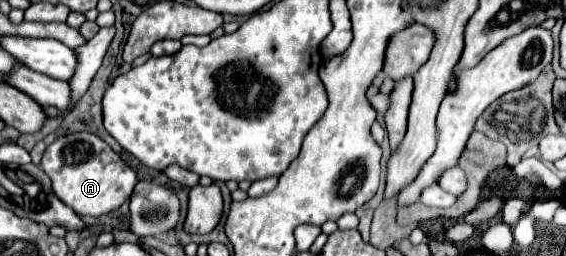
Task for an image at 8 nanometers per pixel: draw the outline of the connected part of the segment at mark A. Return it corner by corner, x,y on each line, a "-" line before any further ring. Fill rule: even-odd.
77,132
57,138
43,154
43,172
51,178
51,188
63,204
73,208
79,216
101,216
117,210
133,192
137,174
115,154
99,136

